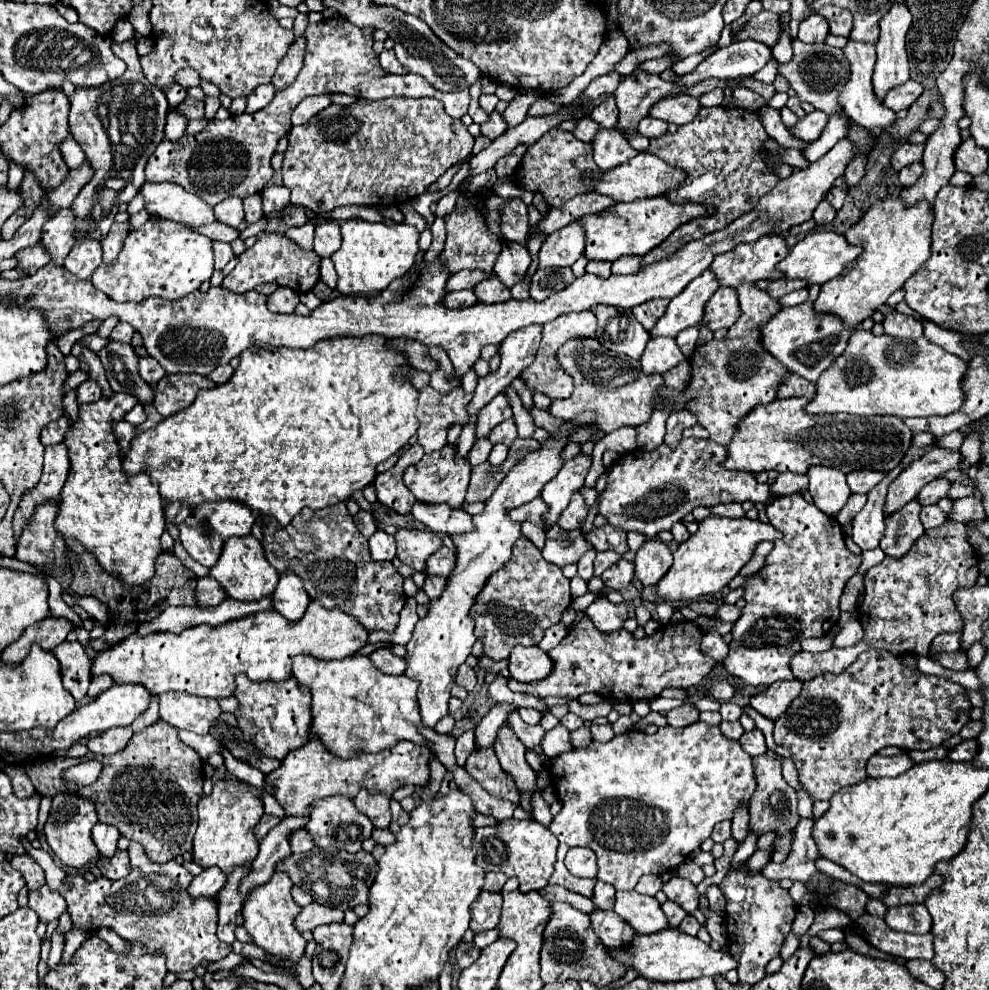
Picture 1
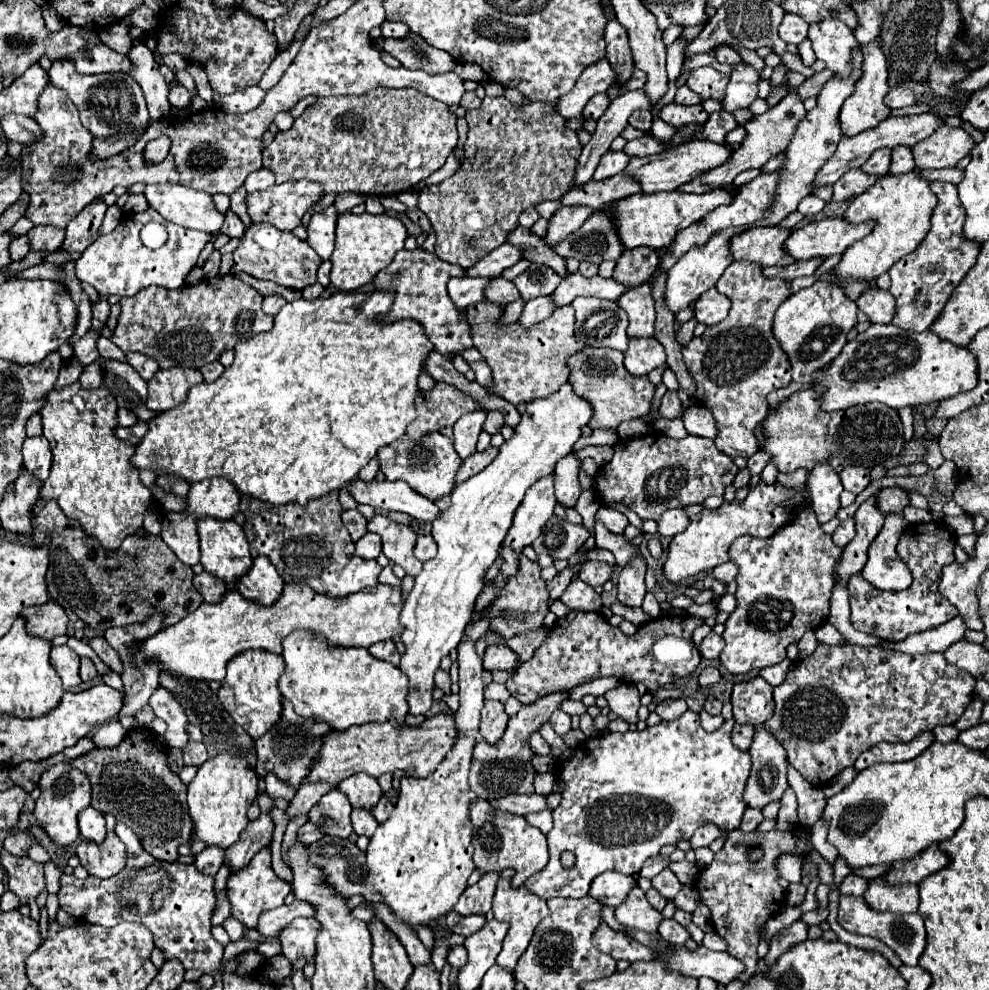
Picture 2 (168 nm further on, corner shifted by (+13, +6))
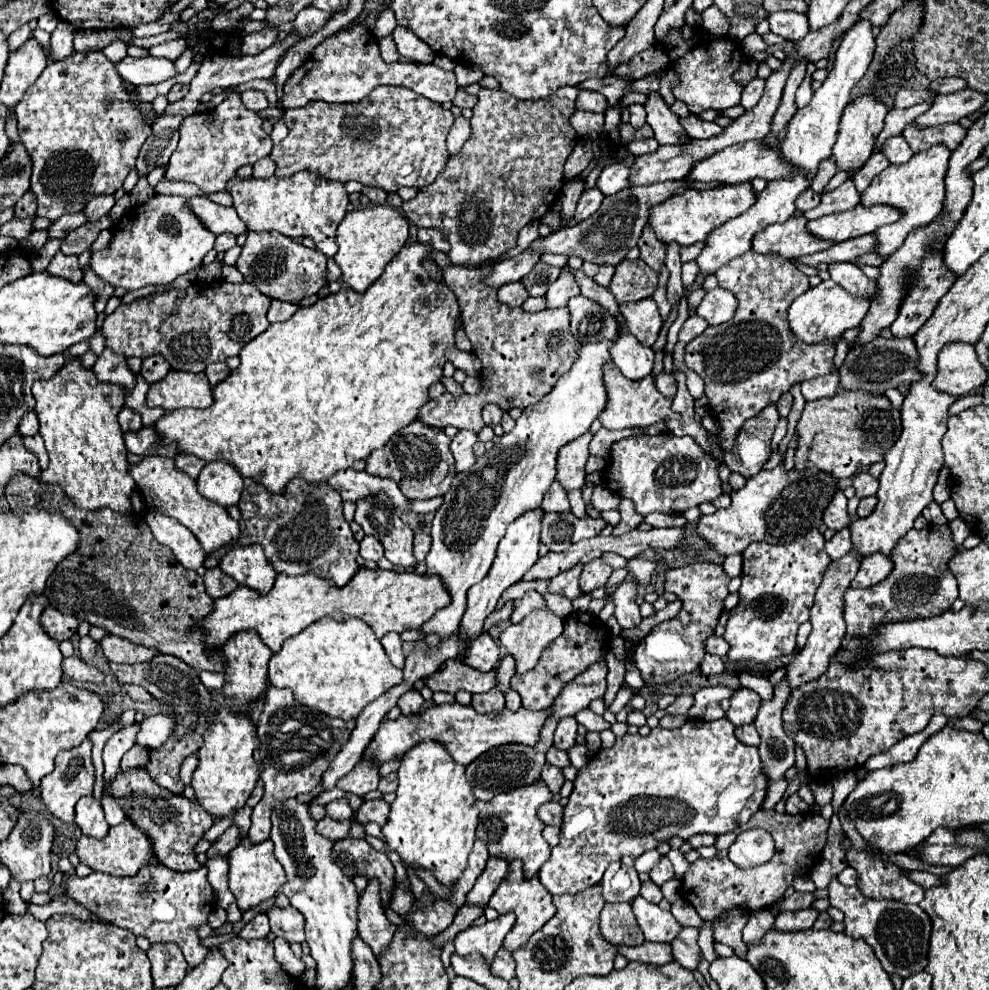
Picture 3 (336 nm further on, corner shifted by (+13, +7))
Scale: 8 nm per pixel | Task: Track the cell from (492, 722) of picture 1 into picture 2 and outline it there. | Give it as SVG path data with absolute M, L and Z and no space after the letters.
M490 683L490 685L484 689L484 697L486 697L486 699L506 701L506 699L510 697L510 691L508 691L506 685L502 685L502 683Z

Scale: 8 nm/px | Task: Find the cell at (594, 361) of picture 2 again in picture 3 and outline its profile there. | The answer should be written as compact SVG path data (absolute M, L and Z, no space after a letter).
M614 362L604 364L604 386L608 392L608 402L598 420L608 430L622 430L630 426L650 426L662 418L678 418L678 414L672 412L670 400L664 398L654 384L652 376L646 376L642 380L628 380L620 374L620 370L614 366Z

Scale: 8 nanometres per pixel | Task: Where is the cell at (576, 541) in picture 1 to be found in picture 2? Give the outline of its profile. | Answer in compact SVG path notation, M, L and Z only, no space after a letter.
M552 515L532 547L538 555L546 553L552 559L570 559L574 553L578 553L588 537L590 531L584 525L576 525Z

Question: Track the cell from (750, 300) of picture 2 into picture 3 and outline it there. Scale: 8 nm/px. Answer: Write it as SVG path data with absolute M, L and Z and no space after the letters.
M750 250L720 268L716 278L720 288L734 292L738 310L728 322L708 326L696 340L688 342L684 348L684 364L704 380L704 394L714 412L712 416L720 424L718 436L722 450L732 450L740 426L768 404L776 404L794 382L830 374L834 344L804 344L792 336L786 310L792 300L810 286L808 276L790 260L782 256L762 256Z

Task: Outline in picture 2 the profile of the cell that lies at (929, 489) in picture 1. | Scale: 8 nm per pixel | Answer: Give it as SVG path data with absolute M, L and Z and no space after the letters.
M888 487L888 489L880 489L876 495L876 507L888 515L888 513L896 513L900 515L902 509L908 505L908 493L900 487Z

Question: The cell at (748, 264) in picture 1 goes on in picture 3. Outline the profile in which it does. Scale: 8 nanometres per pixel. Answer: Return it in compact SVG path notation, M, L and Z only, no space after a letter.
M794 216L784 224L770 224L754 236L752 250L758 254L778 254L792 260L832 246L832 242L816 240L806 230L806 222L808 220L804 216Z

